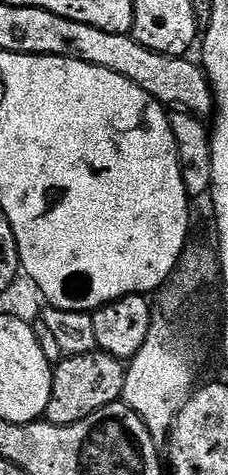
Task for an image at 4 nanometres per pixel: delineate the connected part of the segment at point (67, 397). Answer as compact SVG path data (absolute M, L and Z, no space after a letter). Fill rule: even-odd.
M101 351L63 356L53 370L52 395L48 399L45 420L54 425L80 423L80 419L88 419L88 415L105 405L119 404L128 389L127 366L119 358Z

